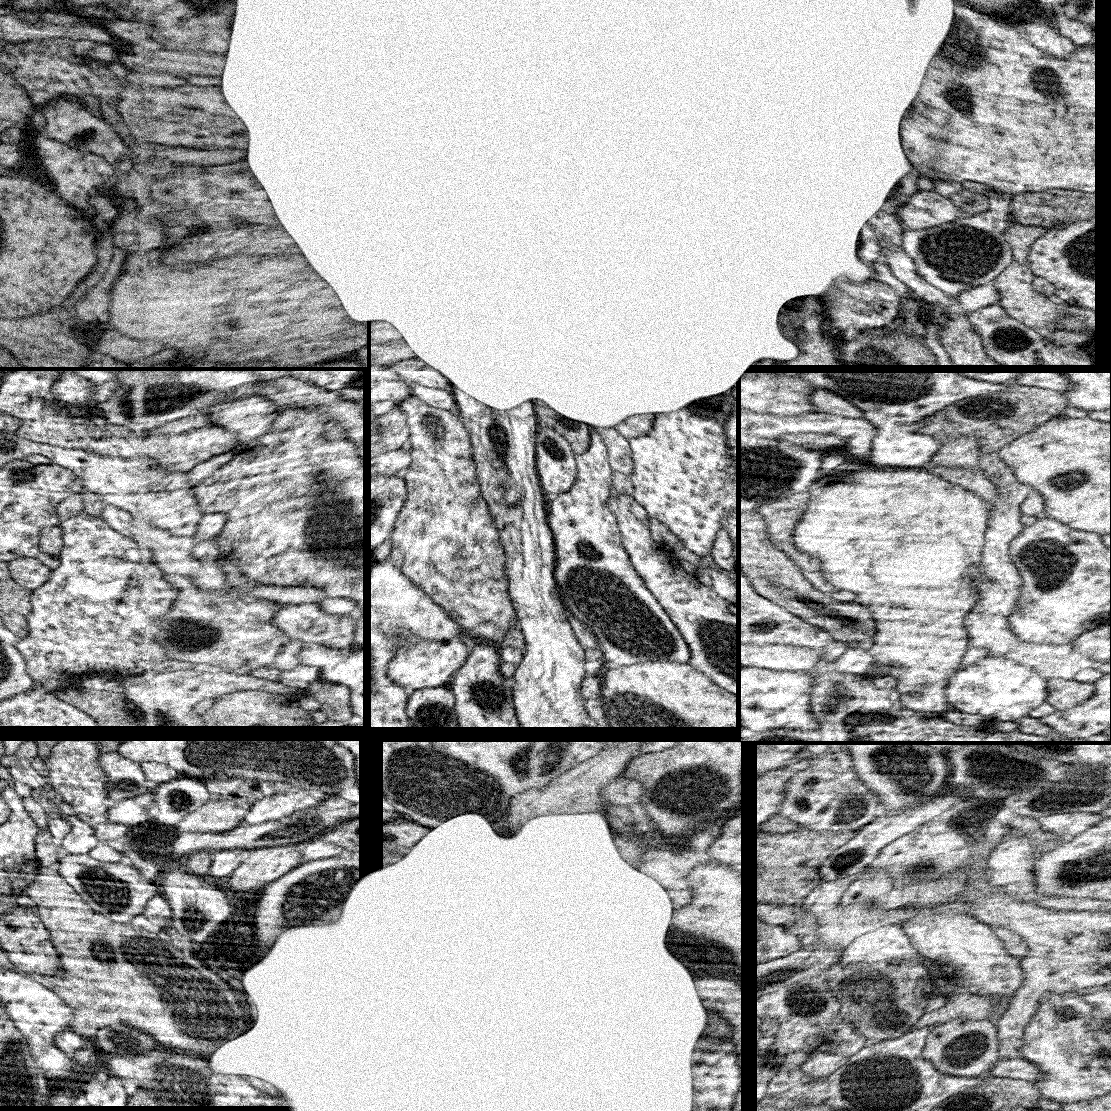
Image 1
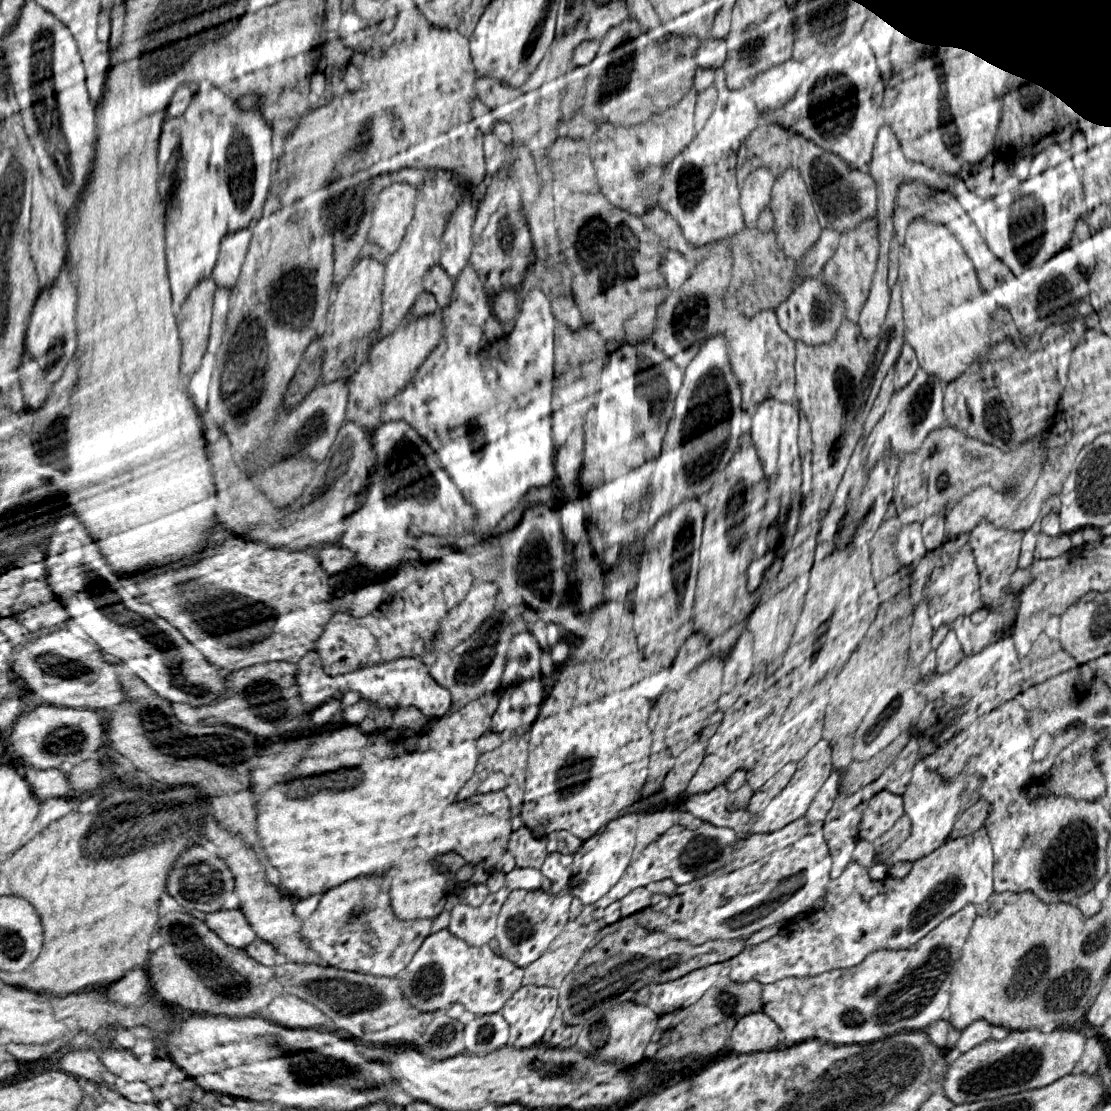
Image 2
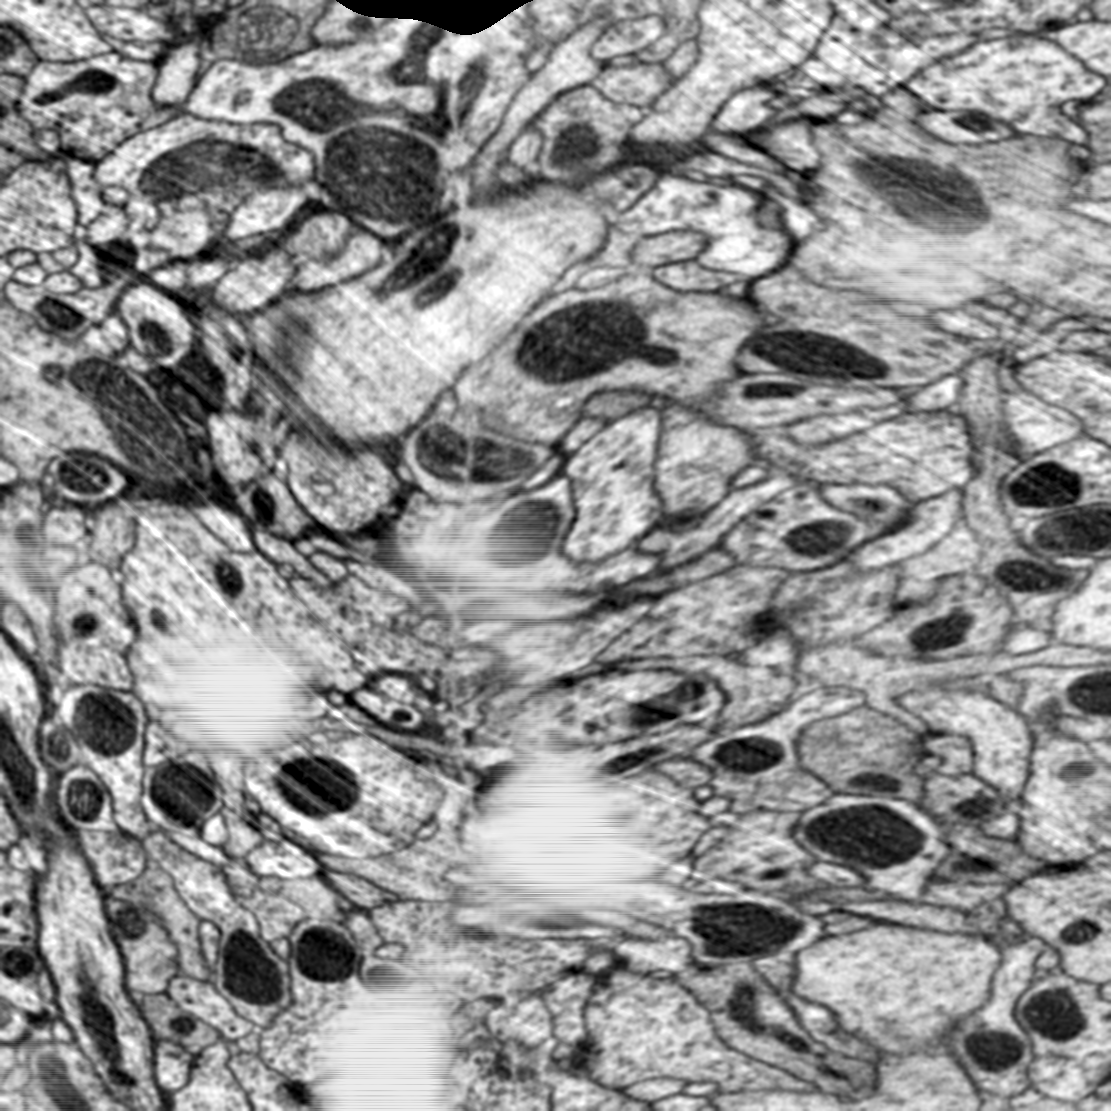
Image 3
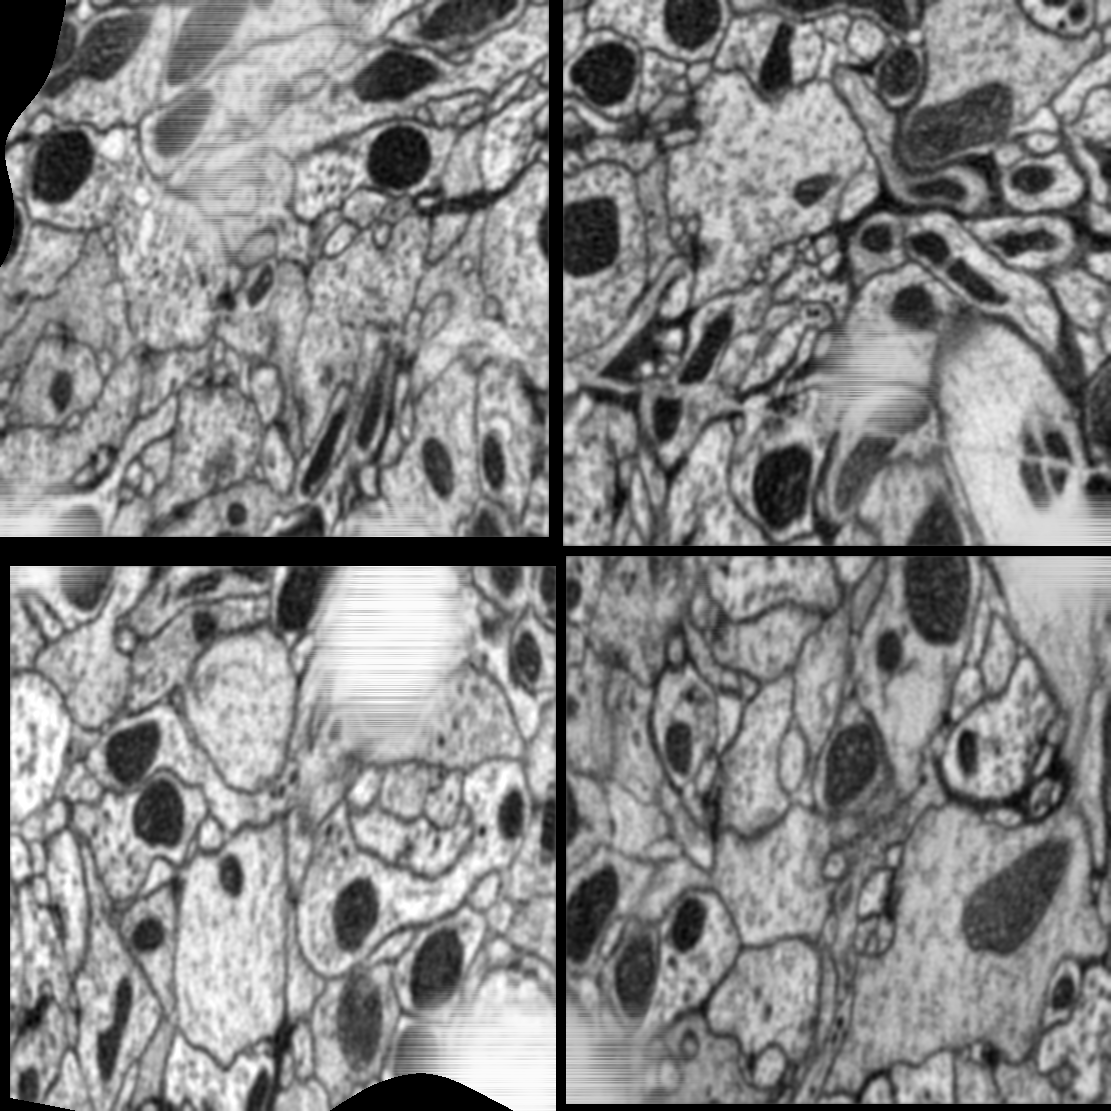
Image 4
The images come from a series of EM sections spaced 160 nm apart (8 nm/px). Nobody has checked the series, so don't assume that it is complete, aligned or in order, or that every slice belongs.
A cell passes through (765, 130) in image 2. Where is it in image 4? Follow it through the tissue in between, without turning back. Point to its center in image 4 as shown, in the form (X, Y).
(425, 852)

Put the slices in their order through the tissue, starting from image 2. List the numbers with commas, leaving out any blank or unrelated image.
2, 4, 3, 1

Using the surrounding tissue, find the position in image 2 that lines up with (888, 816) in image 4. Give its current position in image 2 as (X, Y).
(319, 129)

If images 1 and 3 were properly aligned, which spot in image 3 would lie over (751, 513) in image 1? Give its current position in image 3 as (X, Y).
(730, 971)

